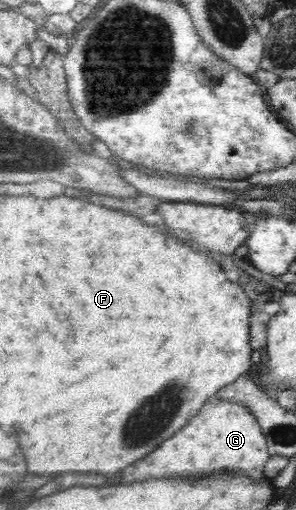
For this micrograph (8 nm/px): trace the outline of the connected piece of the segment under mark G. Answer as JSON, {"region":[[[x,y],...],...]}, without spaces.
{"region":[[[220,399],[216,404],[206,401],[196,416],[186,426],[180,427],[172,438],[164,440],[146,458],[124,468],[122,482],[130,484],[136,482],[136,478],[178,477],[180,474],[204,477],[204,474],[224,470],[248,474],[248,477],[257,479],[264,472],[264,465],[270,456],[262,427],[248,406],[226,399]]]}

